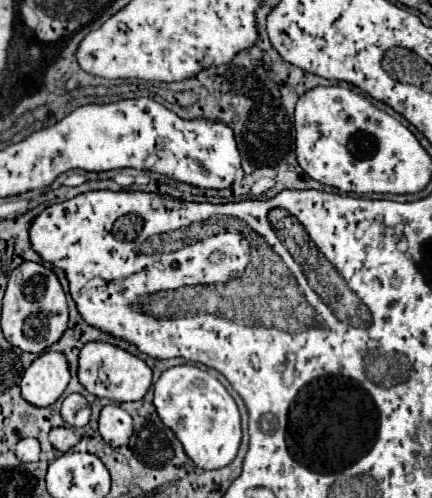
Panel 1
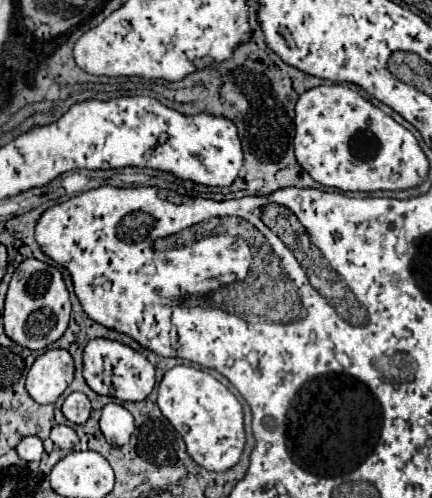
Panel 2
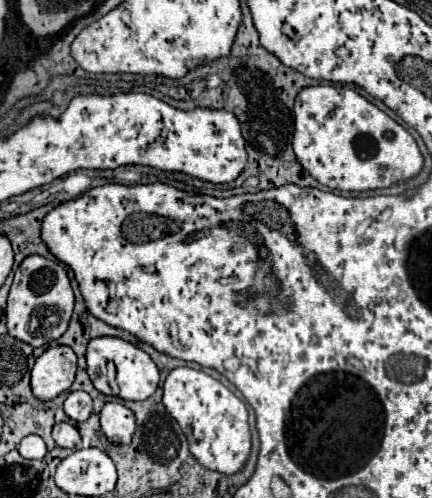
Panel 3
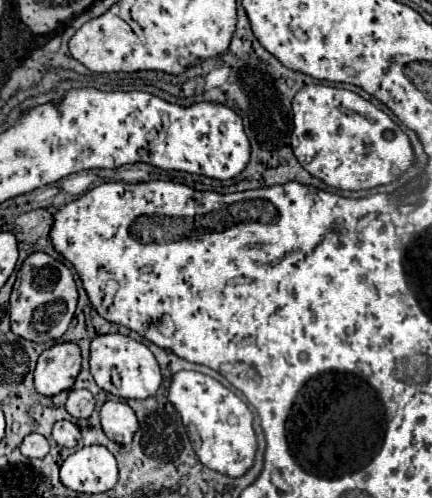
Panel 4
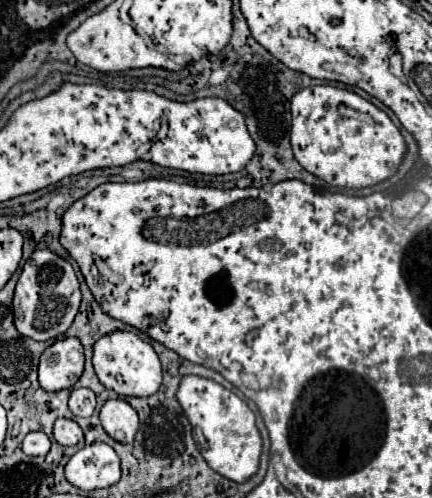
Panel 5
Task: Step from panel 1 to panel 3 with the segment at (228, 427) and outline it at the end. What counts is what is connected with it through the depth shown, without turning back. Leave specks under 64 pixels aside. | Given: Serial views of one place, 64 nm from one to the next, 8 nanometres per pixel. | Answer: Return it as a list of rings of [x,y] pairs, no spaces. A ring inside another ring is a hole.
[[[176,368],[166,378],[162,402],[186,434],[192,456],[204,468],[222,474],[236,474],[244,468],[252,450],[252,436],[248,426],[248,410],[234,392],[202,370]]]

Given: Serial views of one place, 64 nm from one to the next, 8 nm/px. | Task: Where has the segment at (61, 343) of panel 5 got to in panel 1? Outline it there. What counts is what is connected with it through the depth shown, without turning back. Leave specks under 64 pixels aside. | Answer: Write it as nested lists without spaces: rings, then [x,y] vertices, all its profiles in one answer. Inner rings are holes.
[[[44,352],[22,376],[22,396],[34,406],[52,406],[70,382],[70,366],[62,352]]]

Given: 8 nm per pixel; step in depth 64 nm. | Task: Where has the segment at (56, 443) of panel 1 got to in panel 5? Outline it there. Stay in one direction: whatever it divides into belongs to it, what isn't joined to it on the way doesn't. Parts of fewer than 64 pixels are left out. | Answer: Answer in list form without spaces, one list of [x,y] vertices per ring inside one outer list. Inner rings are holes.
[[[58,418],[54,424],[54,438],[62,446],[76,446],[82,442],[84,434],[82,434],[82,428],[74,420]]]

